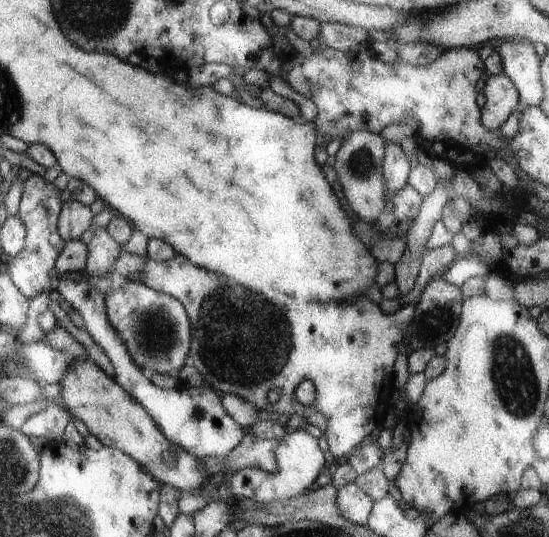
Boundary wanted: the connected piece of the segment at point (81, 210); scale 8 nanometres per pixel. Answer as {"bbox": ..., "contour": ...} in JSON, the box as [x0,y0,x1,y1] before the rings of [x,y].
{"bbox":[57,199,93,242],"contour":[[[70,199],[63,201],[57,217],[57,233],[63,242],[79,239],[92,225],[93,217],[89,206]]]}

